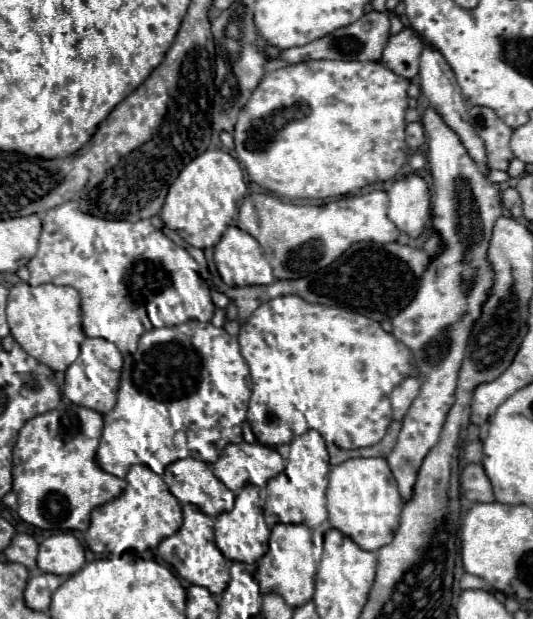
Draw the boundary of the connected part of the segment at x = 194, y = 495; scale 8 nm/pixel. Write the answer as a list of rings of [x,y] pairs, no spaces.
[[[182,459],[166,467],[164,481],[180,503],[192,503],[206,515],[220,515],[234,507],[234,493],[200,459]]]

